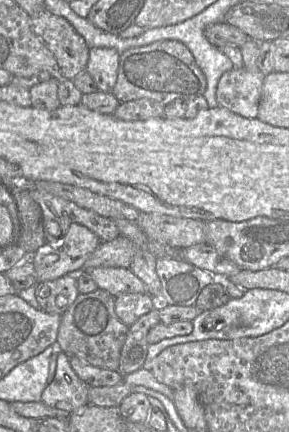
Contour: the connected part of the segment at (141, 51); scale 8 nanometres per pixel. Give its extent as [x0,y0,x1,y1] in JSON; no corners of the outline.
[112,40,206,106]

